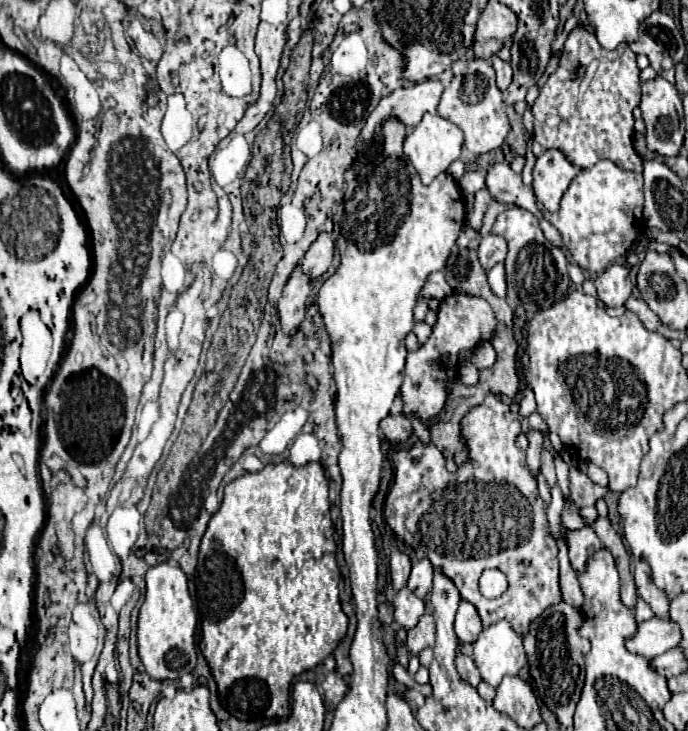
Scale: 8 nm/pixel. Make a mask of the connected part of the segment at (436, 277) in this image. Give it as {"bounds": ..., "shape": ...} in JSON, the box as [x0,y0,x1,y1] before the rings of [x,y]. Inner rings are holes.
{"bounds":[420,272,452,300],"shape":[[[432,272],[426,278],[426,282],[424,282],[422,290],[420,290],[420,300],[422,298],[438,298],[438,300],[444,300],[450,294],[452,294],[452,288],[446,284],[444,274],[442,272]]]}

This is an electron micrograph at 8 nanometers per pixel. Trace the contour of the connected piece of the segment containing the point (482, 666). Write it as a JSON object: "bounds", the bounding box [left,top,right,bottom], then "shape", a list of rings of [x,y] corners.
{"bounds":[472,620,526,688],"shape":[[[506,620],[482,630],[480,638],[474,642],[472,658],[482,674],[482,680],[494,688],[504,676],[516,676],[518,670],[526,666],[522,638],[510,628]]]}

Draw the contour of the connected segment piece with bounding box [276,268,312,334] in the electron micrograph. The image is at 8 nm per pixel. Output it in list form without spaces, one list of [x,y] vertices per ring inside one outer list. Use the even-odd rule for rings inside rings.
[[[296,268],[284,286],[282,298],[276,304],[278,316],[280,316],[280,326],[286,334],[294,332],[300,326],[300,322],[304,320],[306,298],[310,294],[310,288],[312,288],[310,280],[306,280],[306,276],[302,276],[302,270]]]

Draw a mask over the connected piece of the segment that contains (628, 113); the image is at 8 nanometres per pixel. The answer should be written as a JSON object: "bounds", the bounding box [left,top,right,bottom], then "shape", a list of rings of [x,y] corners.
{"bounds":[532,26,642,172],"shape":[[[586,26],[574,28],[574,30],[568,34],[566,42],[564,42],[562,56],[560,56],[560,62],[558,62],[556,72],[550,74],[548,82],[540,88],[540,94],[538,94],[536,102],[532,104],[532,114],[534,114],[534,140],[540,142],[544,150],[560,150],[560,152],[564,152],[566,160],[572,162],[572,164],[574,164],[576,168],[580,168],[580,170],[588,170],[588,168],[592,168],[600,158],[606,158],[606,160],[612,160],[612,162],[614,162],[616,166],[620,166],[622,170],[642,172],[642,158],[638,156],[638,152],[634,150],[634,144],[632,144],[632,142],[634,142],[634,116],[632,116],[632,110],[634,110],[634,106],[638,106],[638,102],[640,102],[640,84],[642,84],[642,82],[640,82],[640,68],[636,66],[636,54],[630,50],[628,44],[620,44],[616,50],[606,50],[606,48],[602,48],[602,46],[598,44],[598,40],[596,40],[596,36],[594,36],[592,30],[588,30]]]}

